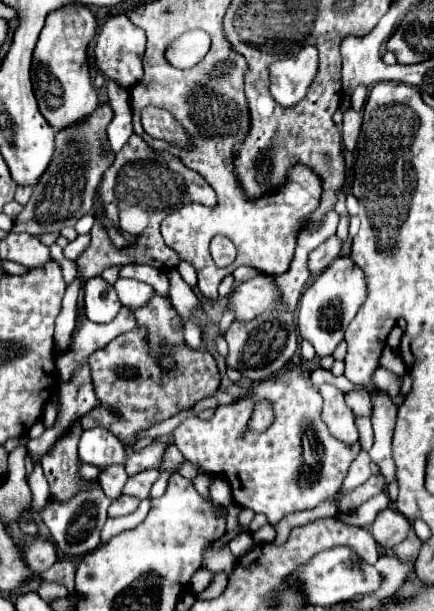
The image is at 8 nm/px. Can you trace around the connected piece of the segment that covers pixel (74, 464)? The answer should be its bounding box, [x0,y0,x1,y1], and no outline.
[42,425,100,501]

